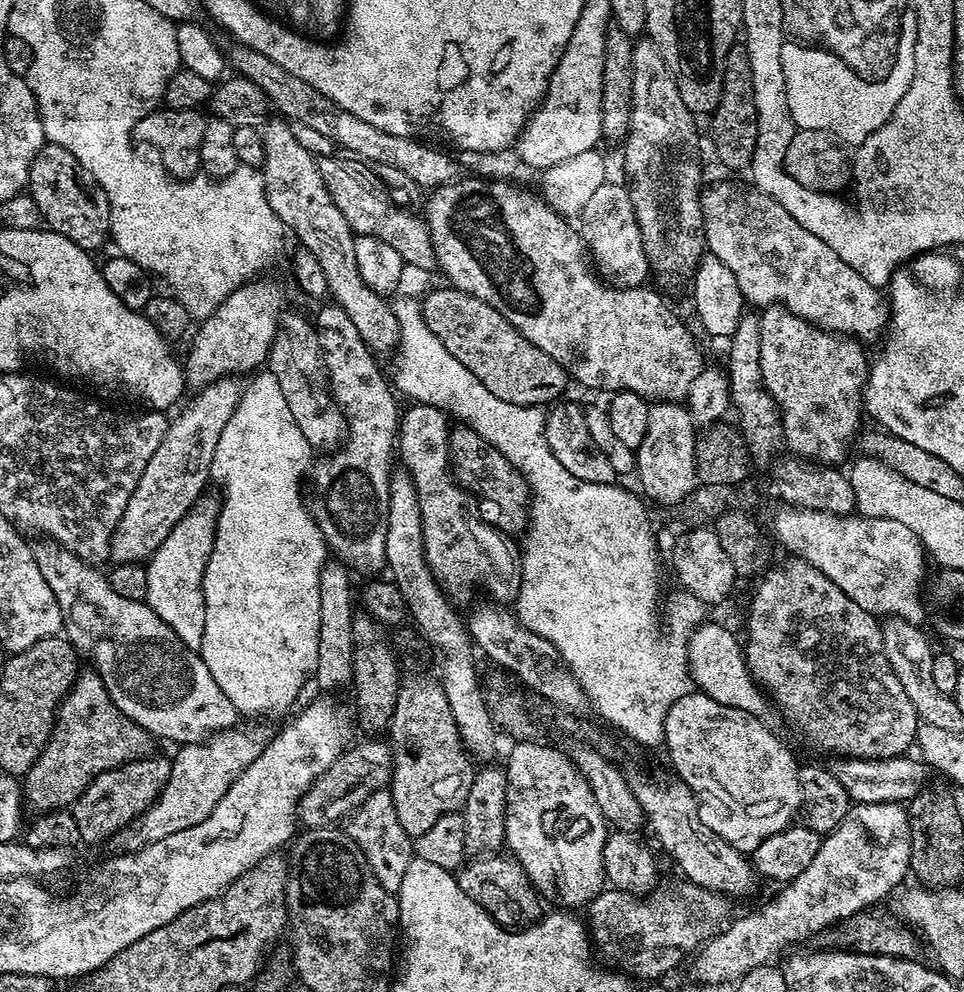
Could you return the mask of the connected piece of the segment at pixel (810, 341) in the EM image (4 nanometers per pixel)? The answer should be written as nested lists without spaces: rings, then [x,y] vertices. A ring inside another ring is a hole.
[[[781,306],[765,307],[759,313],[760,318],[760,379],[768,376],[768,382],[763,386],[765,390],[772,388],[769,392],[772,399],[776,401],[779,412],[788,412],[788,435],[782,440],[792,440],[792,444],[796,444],[796,448],[800,448],[800,458],[805,461],[815,462],[820,466],[828,466],[831,461],[832,440],[848,440],[856,432],[856,427],[860,424],[860,416],[862,417],[862,393],[868,378],[868,370],[870,367],[869,357],[864,357],[861,343],[853,338],[845,338],[842,335],[835,335],[828,331],[821,331],[815,324],[810,324],[801,317],[793,315],[789,310]]]

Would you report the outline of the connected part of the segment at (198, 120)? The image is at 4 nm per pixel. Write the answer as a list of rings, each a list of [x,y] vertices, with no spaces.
[[[164,106],[154,110],[146,118],[134,122],[134,130],[130,131],[129,151],[135,155],[138,166],[161,169],[171,181],[191,180],[197,175],[200,172],[202,130],[206,123],[206,116],[200,112],[202,111],[195,107]]]

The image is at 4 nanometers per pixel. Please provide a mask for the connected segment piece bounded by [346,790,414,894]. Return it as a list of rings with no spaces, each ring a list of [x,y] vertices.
[[[391,791],[371,792],[363,804],[347,817],[346,831],[354,846],[358,846],[358,850],[366,858],[368,868],[377,882],[389,892],[396,894],[400,891],[406,866],[410,866],[414,859],[414,844],[406,832],[400,832],[400,828],[396,828],[396,816],[392,816],[393,808]]]

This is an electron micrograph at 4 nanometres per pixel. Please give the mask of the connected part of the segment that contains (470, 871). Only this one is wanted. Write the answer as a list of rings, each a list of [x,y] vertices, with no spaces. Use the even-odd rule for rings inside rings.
[[[504,854],[482,855],[479,858],[469,859],[459,869],[458,879],[468,897],[478,902],[482,910],[489,912],[492,920],[501,928],[523,930],[535,924],[541,915],[541,897],[528,881],[528,876],[518,861],[502,855]]]

